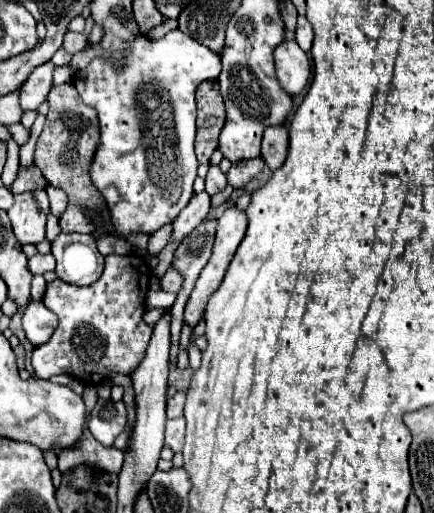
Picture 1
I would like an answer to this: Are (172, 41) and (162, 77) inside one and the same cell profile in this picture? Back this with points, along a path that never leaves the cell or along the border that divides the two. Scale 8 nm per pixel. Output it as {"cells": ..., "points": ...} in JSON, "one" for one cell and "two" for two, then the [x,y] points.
{"cells":"one","points":[[169,59]]}

